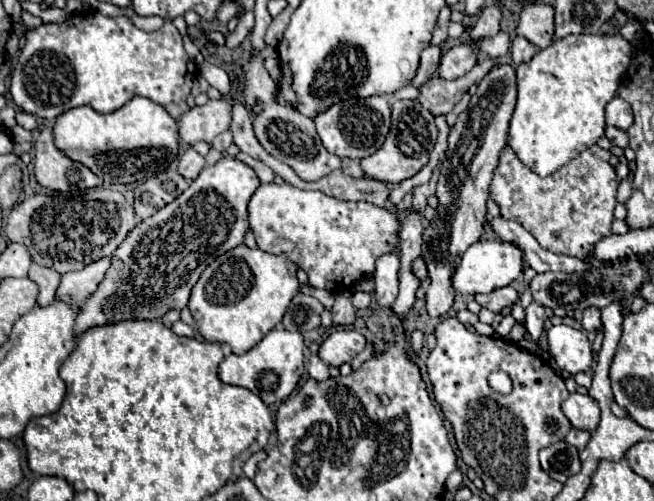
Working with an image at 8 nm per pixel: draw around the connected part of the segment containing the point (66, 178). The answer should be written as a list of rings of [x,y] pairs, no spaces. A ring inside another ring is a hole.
[[[42,127],[34,143],[34,175],[42,187],[54,191],[86,191],[102,185],[102,179],[88,167],[66,157],[54,145],[52,127]]]

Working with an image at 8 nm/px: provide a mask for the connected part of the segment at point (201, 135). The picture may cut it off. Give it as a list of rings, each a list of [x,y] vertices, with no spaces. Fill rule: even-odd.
[[[210,99],[202,107],[192,107],[182,113],[182,141],[194,145],[198,141],[210,143],[218,133],[230,129],[232,103],[228,99]]]

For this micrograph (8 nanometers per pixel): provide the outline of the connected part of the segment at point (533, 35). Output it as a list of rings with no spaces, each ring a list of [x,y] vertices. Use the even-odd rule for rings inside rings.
[[[528,5],[520,13],[518,35],[526,37],[538,49],[546,49],[554,41],[554,9],[550,5]]]

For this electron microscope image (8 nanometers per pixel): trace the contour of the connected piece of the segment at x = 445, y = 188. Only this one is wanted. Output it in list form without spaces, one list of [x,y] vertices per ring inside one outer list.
[[[512,65],[494,67],[480,83],[466,109],[458,115],[456,125],[448,137],[446,161],[440,167],[438,179],[438,209],[436,219],[424,231],[422,255],[430,273],[430,287],[426,289],[426,311],[430,317],[442,317],[450,311],[456,291],[448,281],[460,265],[460,257],[476,243],[486,225],[486,201],[492,173],[498,165],[498,155],[508,141],[508,121],[516,105],[516,71]]]

